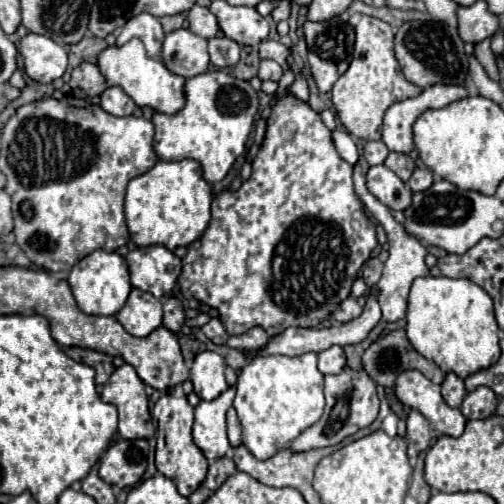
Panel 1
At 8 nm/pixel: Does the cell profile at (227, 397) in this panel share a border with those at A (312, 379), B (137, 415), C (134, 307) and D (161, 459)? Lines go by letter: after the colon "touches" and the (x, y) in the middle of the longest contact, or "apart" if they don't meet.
A: touches (234, 396)
B: apart
C: apart
D: touches (194, 440)

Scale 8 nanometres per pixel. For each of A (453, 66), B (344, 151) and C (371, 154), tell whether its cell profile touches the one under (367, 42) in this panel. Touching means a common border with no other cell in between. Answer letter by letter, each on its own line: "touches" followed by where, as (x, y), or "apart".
A: touches (399, 64)
B: touches (348, 132)
C: touches (372, 140)

